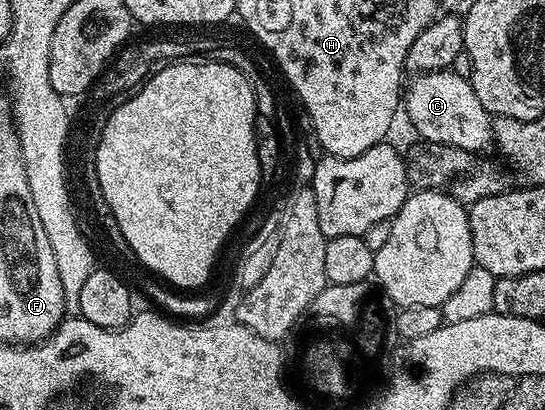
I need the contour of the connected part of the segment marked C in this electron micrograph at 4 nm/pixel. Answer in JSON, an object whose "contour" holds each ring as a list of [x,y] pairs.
{"contour":[[[451,68],[448,70],[436,70],[435,72],[431,72],[430,74],[418,74],[416,77],[412,79],[413,83],[408,83],[407,89],[403,94],[403,114],[409,117],[409,122],[414,126],[415,129],[418,130],[422,135],[420,136],[424,141],[427,142],[438,142],[439,144],[443,144],[444,146],[454,146],[455,148],[463,148],[464,150],[471,150],[474,152],[485,152],[485,149],[488,146],[491,146],[491,143],[494,141],[493,136],[493,118],[487,113],[487,111],[483,108],[483,104],[479,100],[479,96],[475,96],[475,88],[471,85],[468,78],[464,78],[463,76],[459,76],[453,71]]]}

